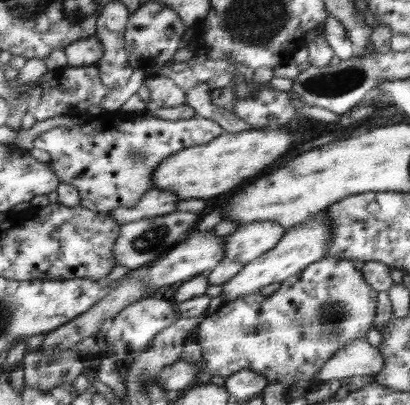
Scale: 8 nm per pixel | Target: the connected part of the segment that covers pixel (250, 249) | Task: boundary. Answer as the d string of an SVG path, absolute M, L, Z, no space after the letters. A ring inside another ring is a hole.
M256 220L254 223L241 225L228 236L224 259L235 260L245 265L274 248L285 232L283 226L271 220Z

